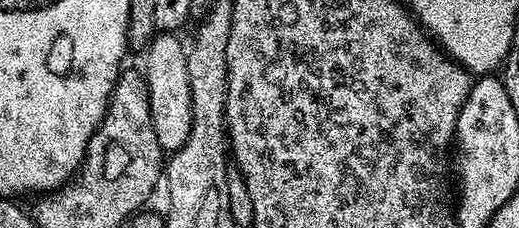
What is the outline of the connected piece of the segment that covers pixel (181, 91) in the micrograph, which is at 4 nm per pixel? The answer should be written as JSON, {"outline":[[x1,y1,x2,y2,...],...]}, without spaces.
{"outline":[[162,32,155,36,144,51,146,66,146,87,152,112,152,128,156,128,156,140,164,152,178,150,188,140,192,128,192,96,188,92,188,72,186,71,187,47,174,32]]}

